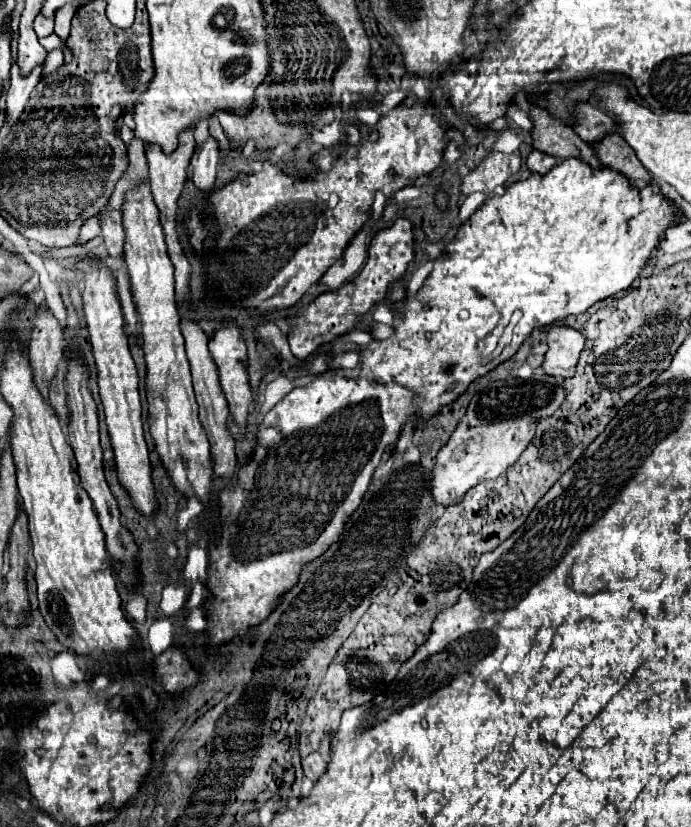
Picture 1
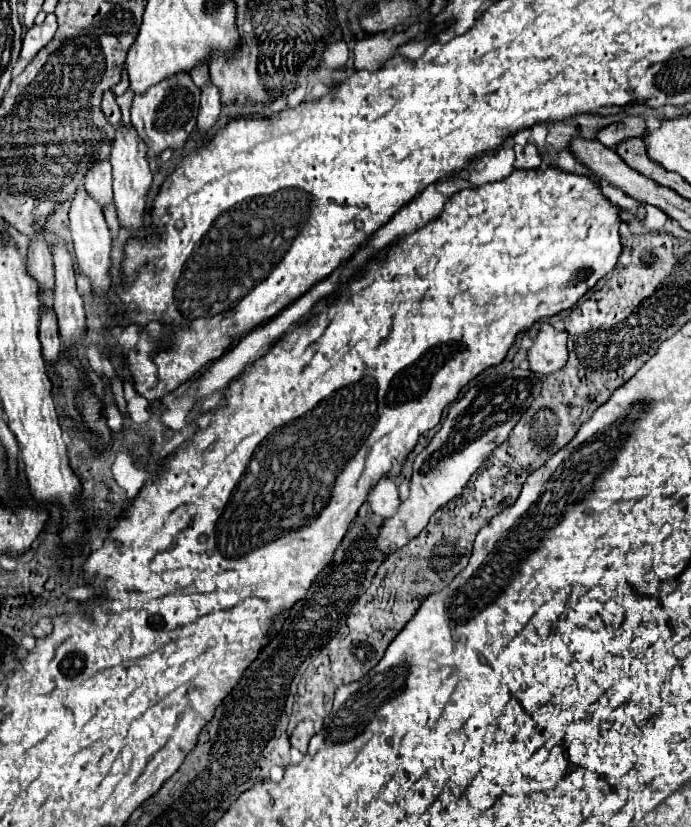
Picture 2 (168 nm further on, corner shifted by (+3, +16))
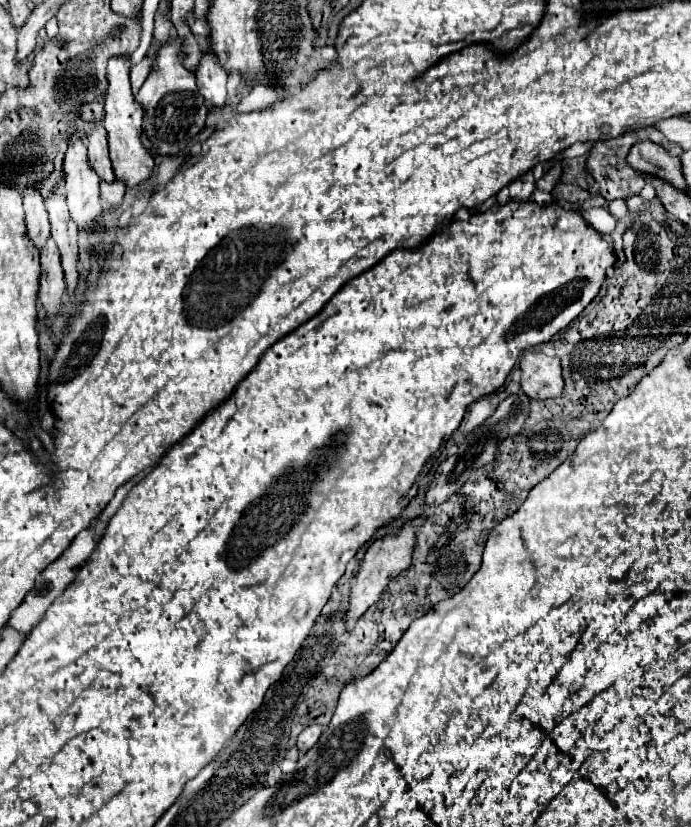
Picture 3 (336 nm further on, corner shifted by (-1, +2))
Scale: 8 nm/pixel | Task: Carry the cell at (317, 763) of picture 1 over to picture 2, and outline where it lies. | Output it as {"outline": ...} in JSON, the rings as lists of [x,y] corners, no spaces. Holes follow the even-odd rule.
{"outline":[[[303,720],[303,722],[299,722],[299,724],[295,726],[295,730],[293,730],[293,734],[289,736],[291,746],[295,746],[299,752],[305,752],[305,750],[307,750],[307,744],[309,744],[309,740],[311,740],[313,734],[315,734],[315,730],[313,730],[313,720]]]}

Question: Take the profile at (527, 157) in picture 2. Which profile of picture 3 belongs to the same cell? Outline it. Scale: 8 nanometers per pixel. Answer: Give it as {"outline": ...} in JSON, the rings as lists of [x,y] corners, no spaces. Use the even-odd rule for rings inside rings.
{"outline":[[[531,172],[519,176],[517,180],[513,180],[509,184],[509,192],[511,192],[513,200],[529,200],[533,190],[535,190],[535,178]]]}

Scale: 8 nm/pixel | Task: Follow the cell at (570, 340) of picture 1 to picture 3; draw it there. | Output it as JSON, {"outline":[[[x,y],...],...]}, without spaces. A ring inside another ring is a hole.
{"outline":[[[527,352],[521,358],[521,388],[529,398],[545,400],[561,396],[563,376],[561,360],[557,356],[547,356],[543,352]]]}

